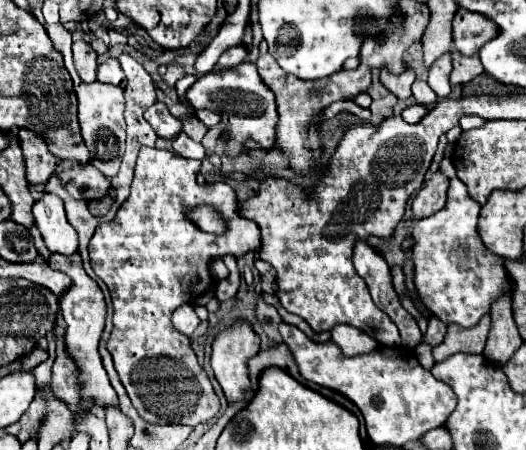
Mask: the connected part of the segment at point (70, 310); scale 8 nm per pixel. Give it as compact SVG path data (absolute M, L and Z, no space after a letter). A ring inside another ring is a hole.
M75 252L71 256L63 256L63 254L51 254L49 256L49 266L53 266L53 270L59 270L63 274L69 274L69 278L73 278L73 286L69 286L69 290L65 290L65 294L61 296L61 314L67 322L67 334L65 334L65 344L67 344L67 354L73 358L75 368L77 368L77 384L81 390L81 406L85 412L91 412L95 406L119 406L117 402L117 394L113 390L113 386L109 384L107 372L101 364L101 356L97 350L101 332L103 332L103 324L105 324L105 300L103 300L103 292L97 286L97 282L93 278L87 276L81 256Z

